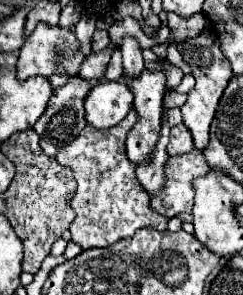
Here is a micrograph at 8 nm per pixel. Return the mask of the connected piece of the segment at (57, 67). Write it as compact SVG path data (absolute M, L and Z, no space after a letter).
M40 23L20 49L18 67L16 67L18 69L18 79L26 81L32 75L50 77L56 71L60 71L64 75L78 75L82 59L84 59L84 55L78 51L78 41L76 41L76 35L74 35L72 29L48 27L46 23Z

